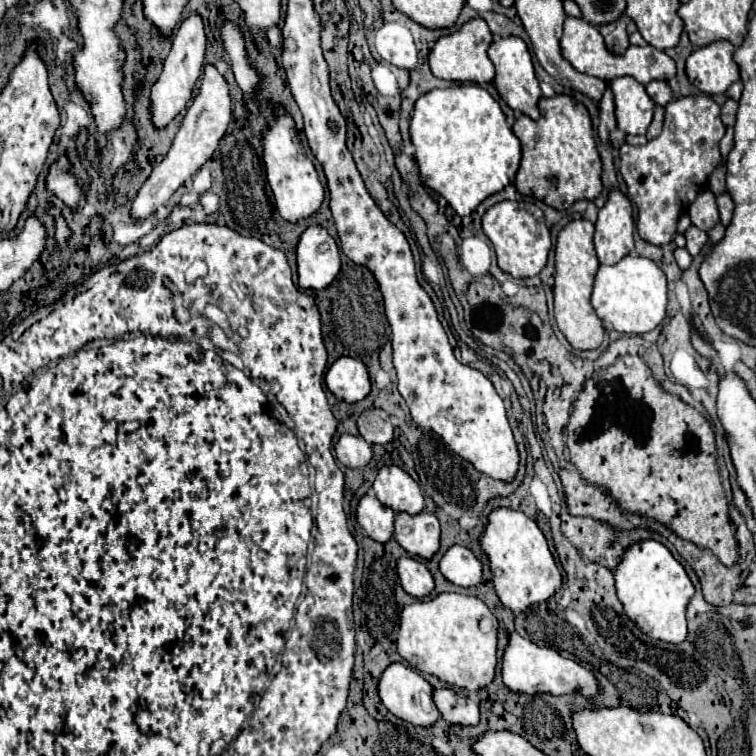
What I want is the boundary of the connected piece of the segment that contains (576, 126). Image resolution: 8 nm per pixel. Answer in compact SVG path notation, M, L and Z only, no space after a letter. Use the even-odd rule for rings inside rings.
M567 94L539 100L541 118L535 122L521 116L513 132L521 140L523 160L515 178L515 188L523 196L535 196L555 210L569 210L577 200L601 196L601 158L593 140L593 126L587 108Z

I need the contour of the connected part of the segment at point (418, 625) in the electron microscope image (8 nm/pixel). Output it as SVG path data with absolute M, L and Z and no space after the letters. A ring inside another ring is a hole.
M447 592L403 608L397 648L415 670L433 674L449 686L477 692L495 678L497 628L499 622L485 602L475 596Z

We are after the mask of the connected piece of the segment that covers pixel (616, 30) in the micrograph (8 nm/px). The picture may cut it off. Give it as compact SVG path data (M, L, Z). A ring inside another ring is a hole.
M625 16L617 18L615 22L609 22L607 26L601 26L599 30L605 36L605 44L609 46L609 50L613 50L617 54L625 52L625 48L629 46L629 38L627 38L627 30L625 30Z

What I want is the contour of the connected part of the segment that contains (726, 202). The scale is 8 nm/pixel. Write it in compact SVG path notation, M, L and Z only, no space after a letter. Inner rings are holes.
M729 194L717 196L717 206L719 206L719 214L721 214L721 224L729 226L731 224L731 214L735 210L735 204L733 204L731 196Z

